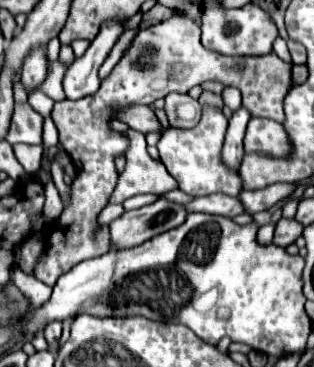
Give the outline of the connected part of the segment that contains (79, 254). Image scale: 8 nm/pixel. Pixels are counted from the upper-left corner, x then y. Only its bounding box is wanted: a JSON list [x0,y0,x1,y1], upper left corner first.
[34,16,294,286]

